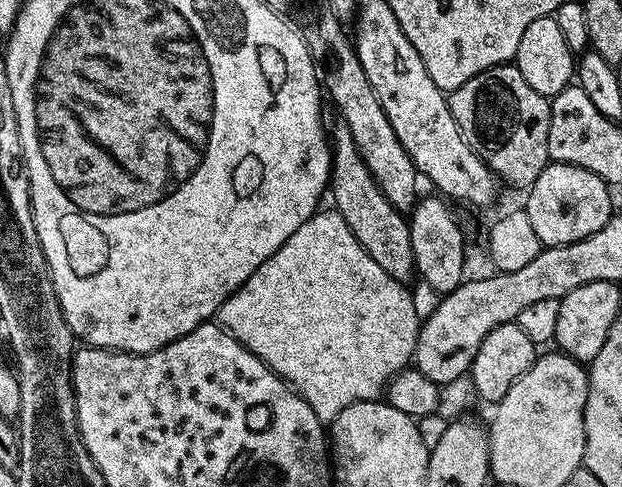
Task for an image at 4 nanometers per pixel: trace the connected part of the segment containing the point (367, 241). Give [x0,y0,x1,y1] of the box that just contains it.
[329,120,416,284]

